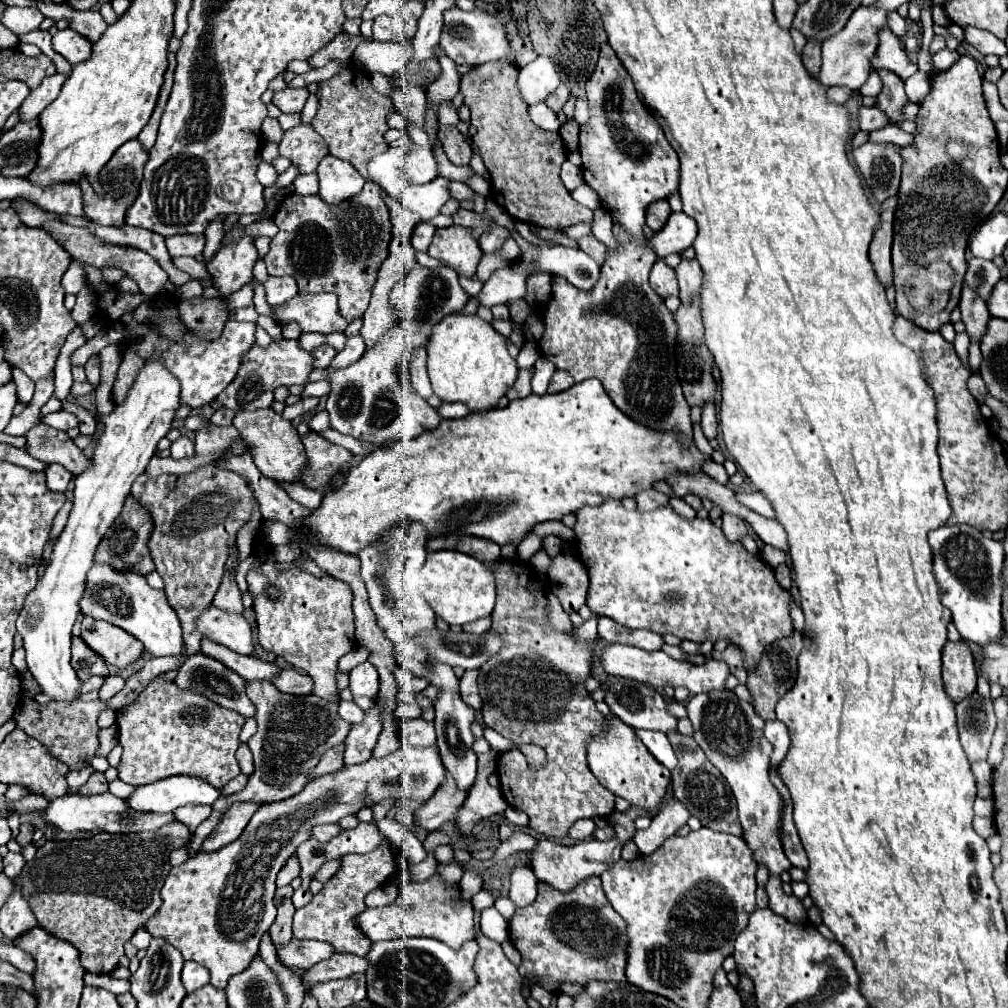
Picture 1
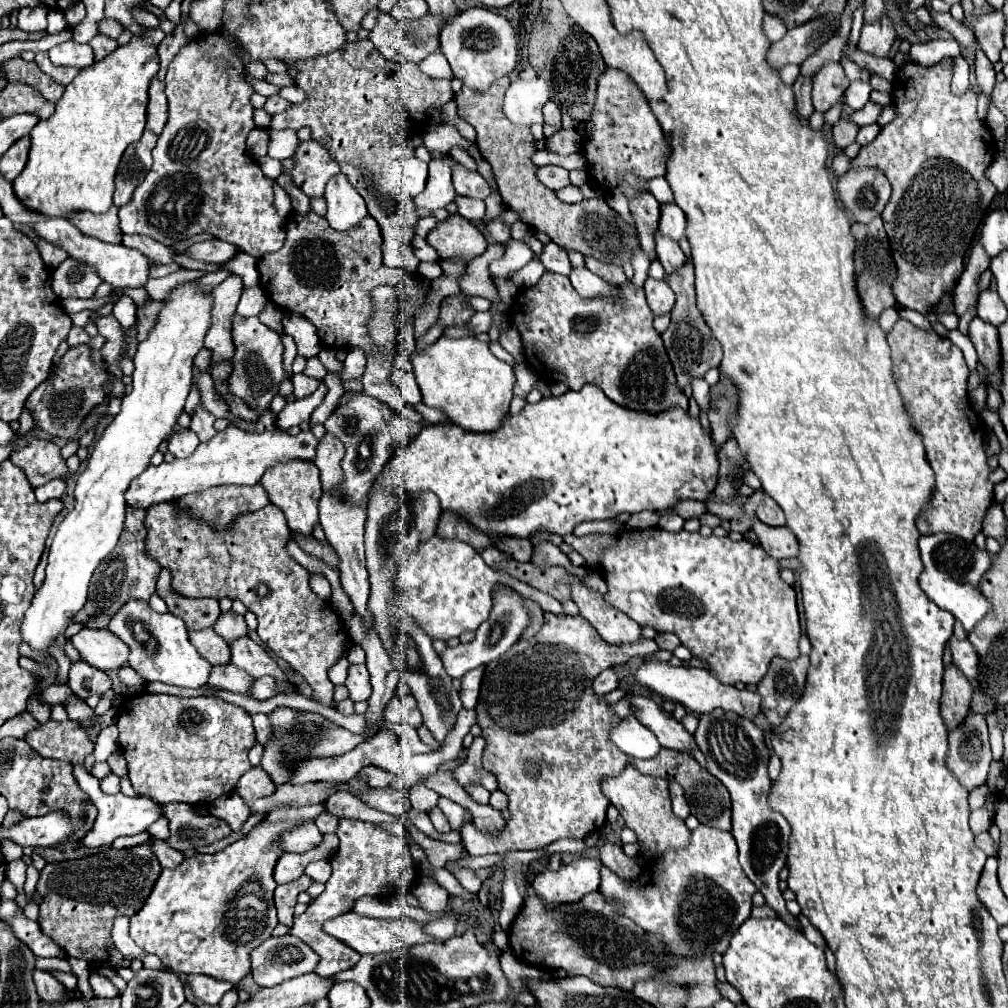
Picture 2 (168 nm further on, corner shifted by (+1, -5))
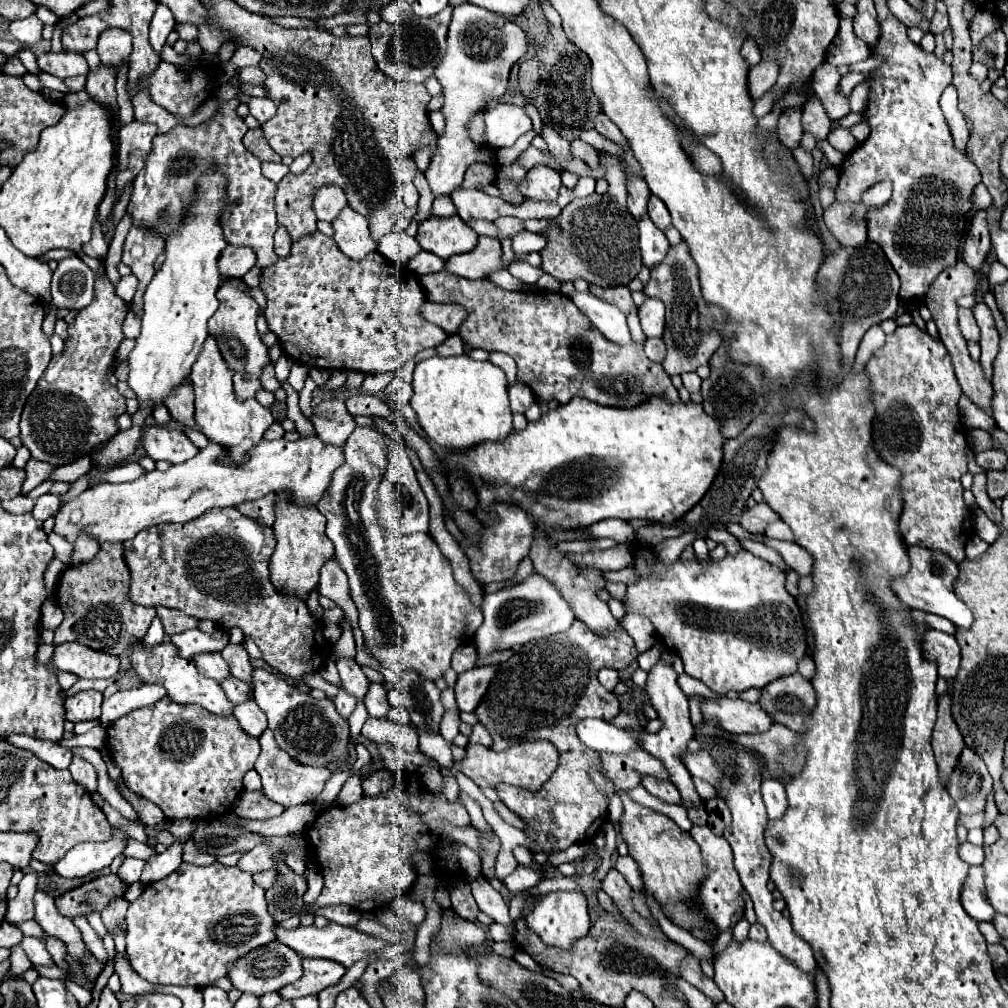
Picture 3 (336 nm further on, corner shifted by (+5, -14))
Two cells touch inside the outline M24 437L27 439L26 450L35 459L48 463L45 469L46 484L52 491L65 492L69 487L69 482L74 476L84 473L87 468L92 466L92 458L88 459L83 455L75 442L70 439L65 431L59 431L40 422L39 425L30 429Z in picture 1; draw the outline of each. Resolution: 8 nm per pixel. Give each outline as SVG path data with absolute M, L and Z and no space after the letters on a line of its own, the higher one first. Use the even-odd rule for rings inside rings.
M40 422L24 437L27 439L28 453L48 465L60 464L74 476L84 473L92 466L92 458L85 457L82 449L75 445L65 431L59 431Z
M52 463L45 469L46 484L52 491L65 492L69 487L69 482L74 478L65 467Z

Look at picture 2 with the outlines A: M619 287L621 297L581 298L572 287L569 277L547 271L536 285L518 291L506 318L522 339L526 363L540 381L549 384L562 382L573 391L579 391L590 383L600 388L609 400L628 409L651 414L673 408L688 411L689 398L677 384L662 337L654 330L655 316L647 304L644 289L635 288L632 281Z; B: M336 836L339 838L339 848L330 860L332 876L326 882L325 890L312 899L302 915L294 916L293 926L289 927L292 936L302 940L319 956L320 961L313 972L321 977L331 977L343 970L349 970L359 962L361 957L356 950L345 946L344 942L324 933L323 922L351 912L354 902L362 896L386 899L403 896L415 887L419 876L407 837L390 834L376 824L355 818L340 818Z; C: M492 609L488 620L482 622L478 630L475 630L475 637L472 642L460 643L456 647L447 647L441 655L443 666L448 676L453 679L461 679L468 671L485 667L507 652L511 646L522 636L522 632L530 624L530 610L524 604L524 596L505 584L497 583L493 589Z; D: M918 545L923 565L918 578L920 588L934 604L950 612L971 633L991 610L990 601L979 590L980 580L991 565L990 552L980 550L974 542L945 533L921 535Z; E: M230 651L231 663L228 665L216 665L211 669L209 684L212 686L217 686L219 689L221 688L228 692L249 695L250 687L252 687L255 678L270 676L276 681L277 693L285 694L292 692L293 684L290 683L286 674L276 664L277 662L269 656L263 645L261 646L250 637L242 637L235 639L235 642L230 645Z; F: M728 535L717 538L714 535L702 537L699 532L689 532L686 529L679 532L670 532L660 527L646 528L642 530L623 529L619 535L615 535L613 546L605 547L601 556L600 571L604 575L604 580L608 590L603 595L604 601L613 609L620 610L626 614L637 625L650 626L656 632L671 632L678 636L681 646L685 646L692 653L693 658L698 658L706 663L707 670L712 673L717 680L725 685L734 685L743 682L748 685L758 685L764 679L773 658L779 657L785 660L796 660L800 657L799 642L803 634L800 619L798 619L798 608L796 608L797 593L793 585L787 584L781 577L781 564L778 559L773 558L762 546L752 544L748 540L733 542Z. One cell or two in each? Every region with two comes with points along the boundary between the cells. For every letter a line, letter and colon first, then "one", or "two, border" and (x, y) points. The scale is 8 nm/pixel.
A: one
B: one
C: one
D: one
E: two, border (231, 662), (244, 669), (254, 679)
F: one

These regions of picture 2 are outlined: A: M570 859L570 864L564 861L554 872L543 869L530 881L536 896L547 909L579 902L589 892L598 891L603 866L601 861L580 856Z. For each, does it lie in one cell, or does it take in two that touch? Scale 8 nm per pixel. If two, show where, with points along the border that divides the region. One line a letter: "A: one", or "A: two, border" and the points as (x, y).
A: one

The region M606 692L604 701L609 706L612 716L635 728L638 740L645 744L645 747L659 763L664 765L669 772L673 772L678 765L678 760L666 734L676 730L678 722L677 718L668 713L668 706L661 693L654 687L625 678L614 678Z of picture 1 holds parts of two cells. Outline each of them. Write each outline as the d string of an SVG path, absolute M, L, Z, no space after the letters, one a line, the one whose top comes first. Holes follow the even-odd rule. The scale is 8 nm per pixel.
M614 678L606 692L604 701L609 706L612 716L619 718L635 730L646 729L665 734L676 730L677 718L668 713L668 706L656 688L625 678Z
M636 729L638 740L641 740L645 747L649 749L651 755L667 768L669 772L673 772L678 765L677 756L669 738L663 732L654 732L646 729Z

